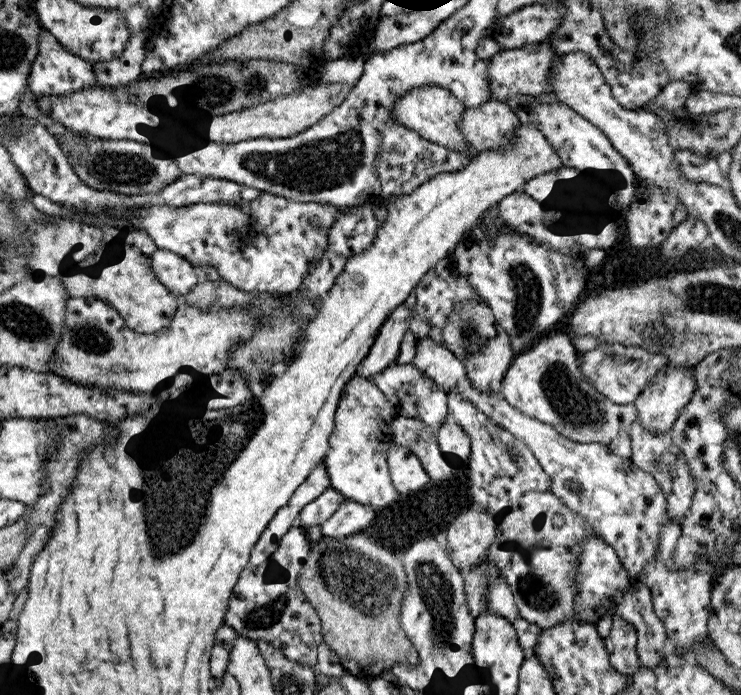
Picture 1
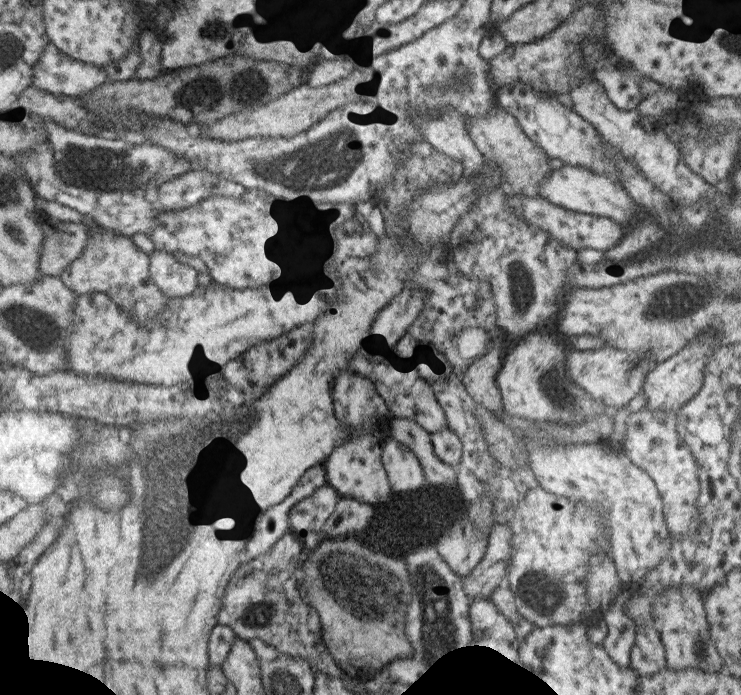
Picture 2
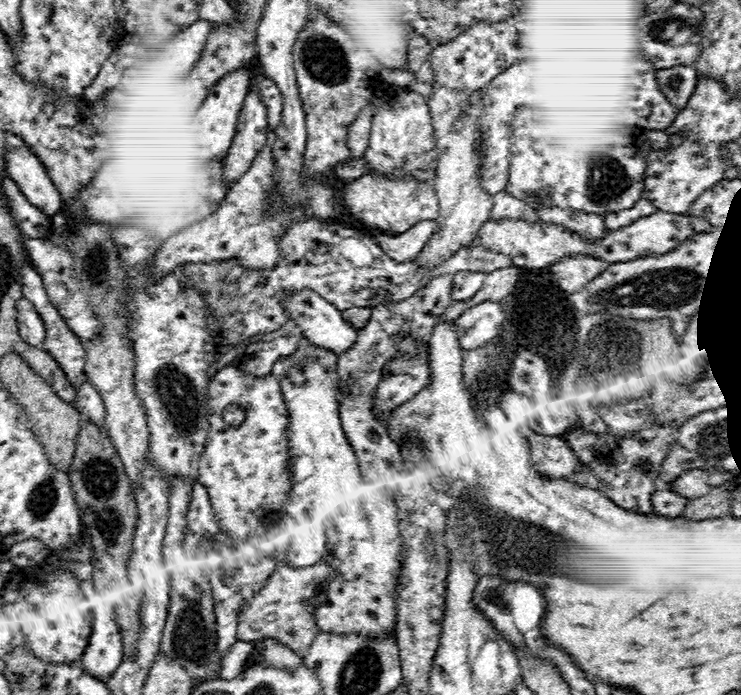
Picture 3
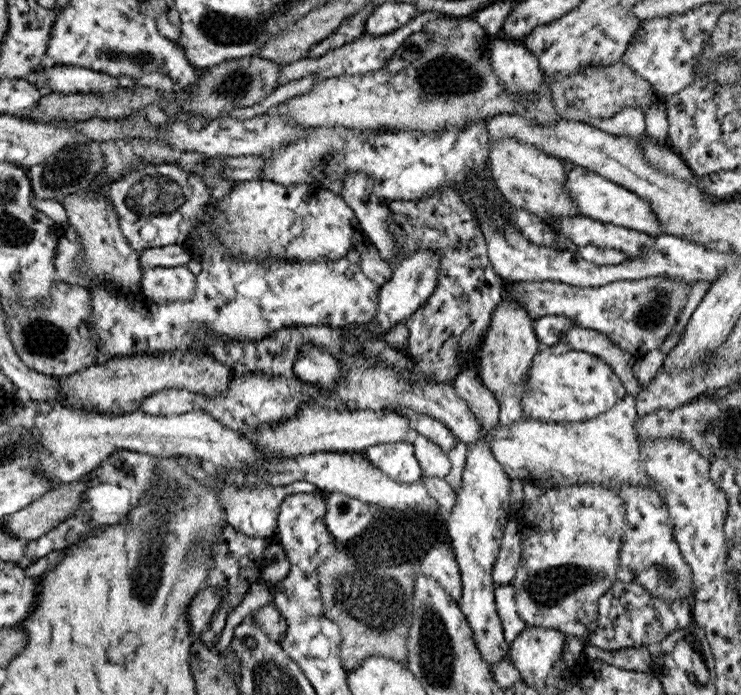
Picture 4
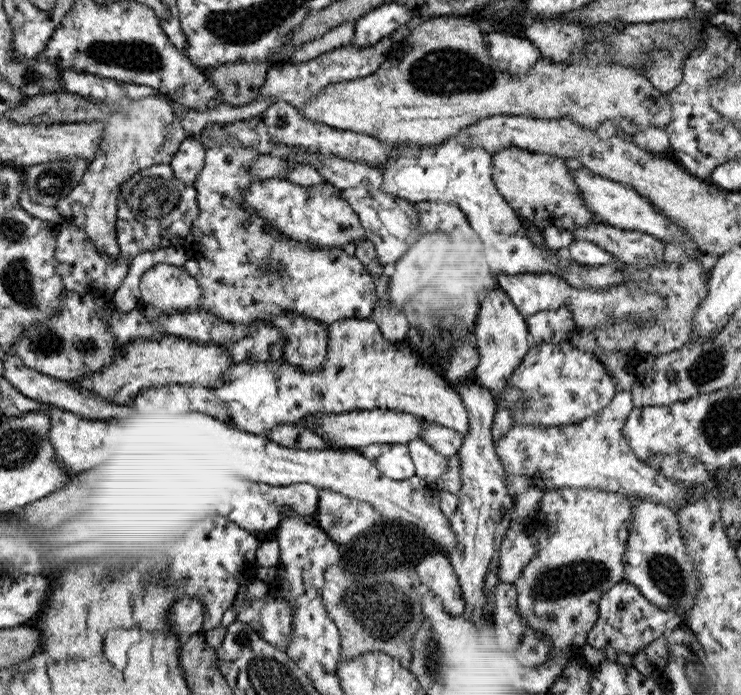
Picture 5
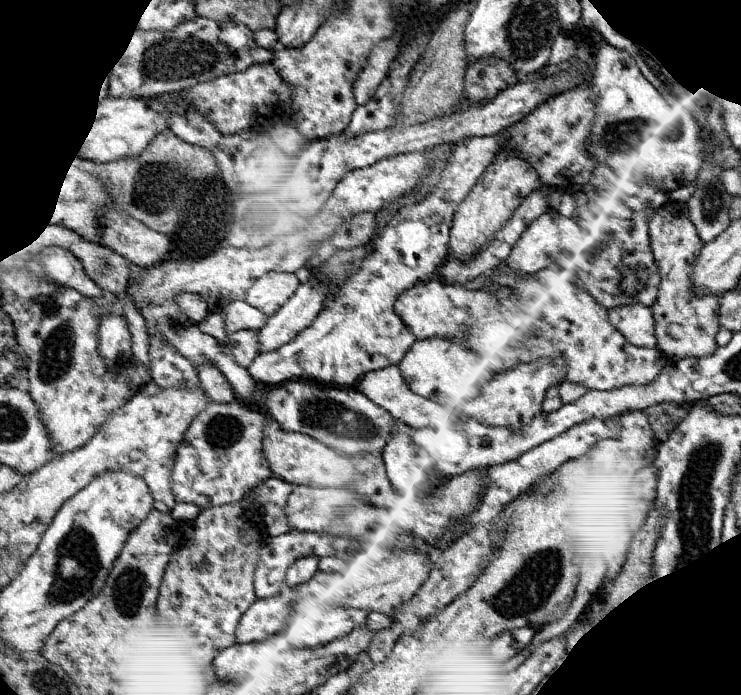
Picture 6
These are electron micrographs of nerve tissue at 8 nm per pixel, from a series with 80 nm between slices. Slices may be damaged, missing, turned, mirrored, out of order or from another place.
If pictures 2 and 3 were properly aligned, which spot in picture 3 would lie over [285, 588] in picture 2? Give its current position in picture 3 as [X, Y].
[618, 433]

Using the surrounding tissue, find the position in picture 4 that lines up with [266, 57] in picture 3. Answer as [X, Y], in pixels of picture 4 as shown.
[663, 247]

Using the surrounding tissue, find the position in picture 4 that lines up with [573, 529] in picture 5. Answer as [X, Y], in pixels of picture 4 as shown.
[573, 529]

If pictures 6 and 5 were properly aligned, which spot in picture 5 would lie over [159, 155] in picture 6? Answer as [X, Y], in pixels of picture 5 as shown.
[360, 634]

